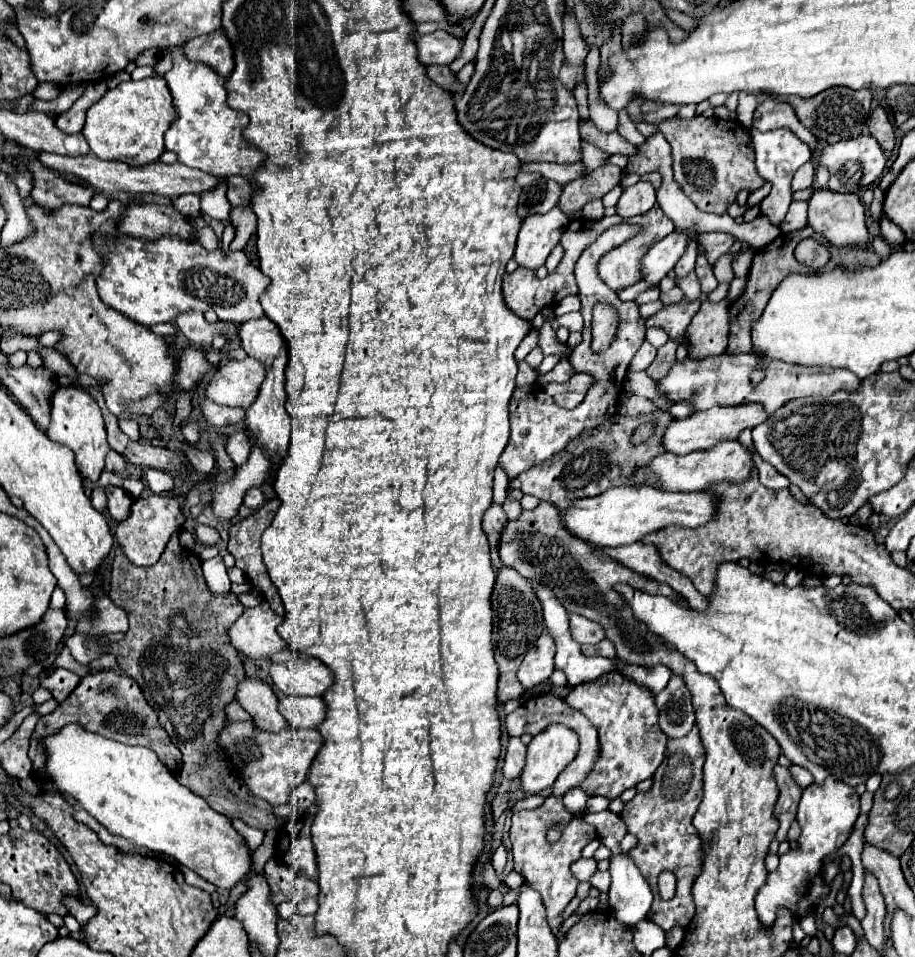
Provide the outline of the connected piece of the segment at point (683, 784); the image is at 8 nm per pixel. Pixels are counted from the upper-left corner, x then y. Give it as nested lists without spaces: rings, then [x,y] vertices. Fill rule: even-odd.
[[[697,726],[691,728],[691,732],[679,740],[669,738],[665,758],[657,768],[657,772],[653,774],[651,790],[637,792],[637,796],[631,802],[627,802],[621,812],[621,818],[625,820],[629,834],[639,838],[639,844],[629,852],[629,856],[635,864],[639,864],[639,870],[655,896],[647,918],[659,924],[665,932],[669,932],[675,926],[685,928],[695,914],[691,888],[695,876],[701,872],[703,848],[701,848],[699,832],[695,830],[691,820],[703,796],[703,762],[705,762],[705,752]],[[663,870],[669,870],[677,876],[677,894],[671,900],[659,898],[657,876]]]

